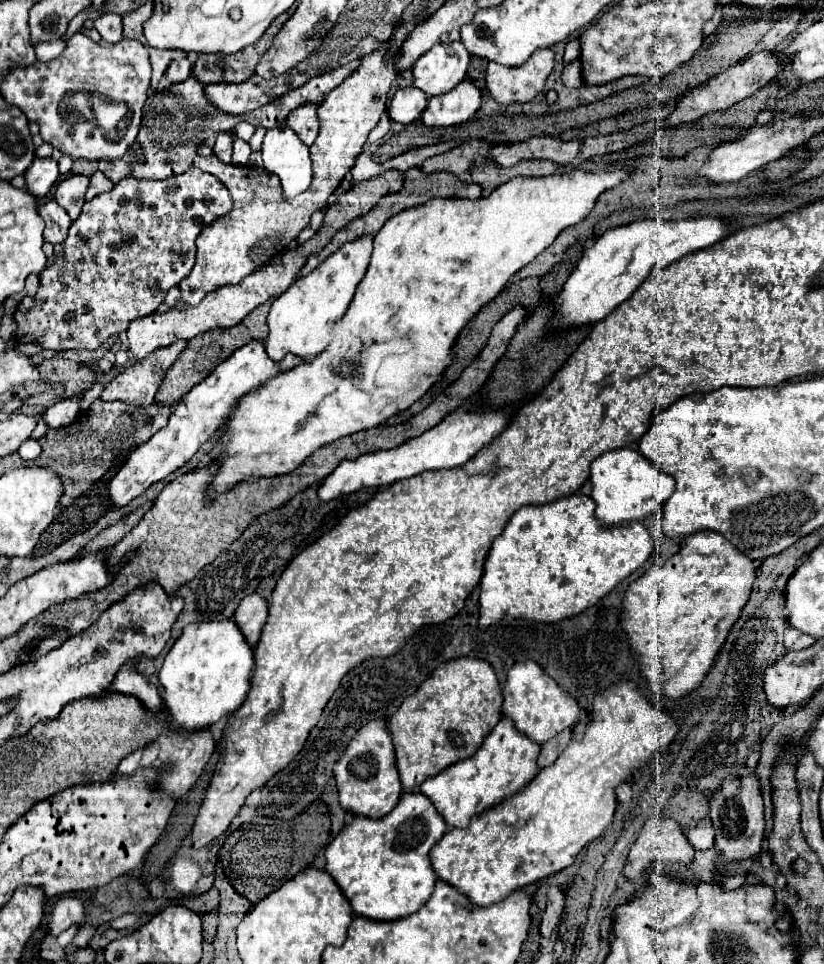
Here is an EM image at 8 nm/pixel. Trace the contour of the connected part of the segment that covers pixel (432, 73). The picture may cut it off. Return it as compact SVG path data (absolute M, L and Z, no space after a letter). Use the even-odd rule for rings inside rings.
M440 43L426 51L412 67L414 87L428 97L444 95L452 91L464 77L470 63L470 55L462 43Z

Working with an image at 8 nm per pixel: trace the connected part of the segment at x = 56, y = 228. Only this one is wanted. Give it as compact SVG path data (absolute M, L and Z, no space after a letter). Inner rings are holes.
M48 201L44 203L40 209L38 209L40 217L44 219L46 223L46 229L44 229L44 241L46 243L62 243L68 235L68 227L70 227L70 217L66 215L66 211L56 203L56 201Z

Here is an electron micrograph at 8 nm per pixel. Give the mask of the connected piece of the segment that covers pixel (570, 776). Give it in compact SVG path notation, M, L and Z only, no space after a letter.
M622 681L618 687L610 687L610 691L594 699L584 737L572 739L556 763L542 769L518 795L474 817L466 829L448 829L444 833L430 851L430 863L436 877L458 889L474 905L488 907L506 899L516 889L538 883L540 879L566 869L574 863L576 855L612 823L616 809L614 789L636 769L646 767L654 753L668 751L676 733L678 725L668 715L662 715L634 683Z

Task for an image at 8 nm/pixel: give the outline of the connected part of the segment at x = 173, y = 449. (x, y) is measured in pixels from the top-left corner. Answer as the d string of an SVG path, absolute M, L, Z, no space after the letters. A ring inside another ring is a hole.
M250 341L246 347L240 347L238 351L234 351L202 383L198 383L186 397L182 397L184 409L180 409L180 403L178 403L172 409L170 421L164 429L154 433L154 437L148 443L136 447L130 453L124 467L110 481L108 497L110 497L112 505L114 507L128 505L132 499L142 495L150 485L154 485L156 481L162 481L164 477L168 477L170 473L180 469L184 463L188 463L192 459L192 455L200 449L200 445L204 445L216 433L220 423L226 421L226 413L230 411L230 407L234 405L234 401L240 395L250 393L254 387L260 387L272 375L294 369L300 363L302 363L302 359L298 359L296 355L286 355L282 361L274 363L266 355L262 341Z

